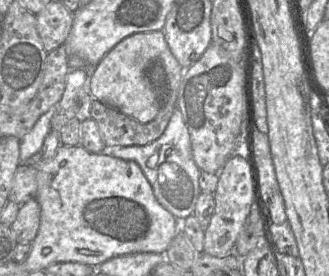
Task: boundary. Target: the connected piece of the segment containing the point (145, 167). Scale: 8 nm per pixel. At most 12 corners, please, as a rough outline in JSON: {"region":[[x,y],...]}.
{"region":[[179,109],[144,146],[101,153],[136,162],[176,219],[194,213],[201,170]]}

